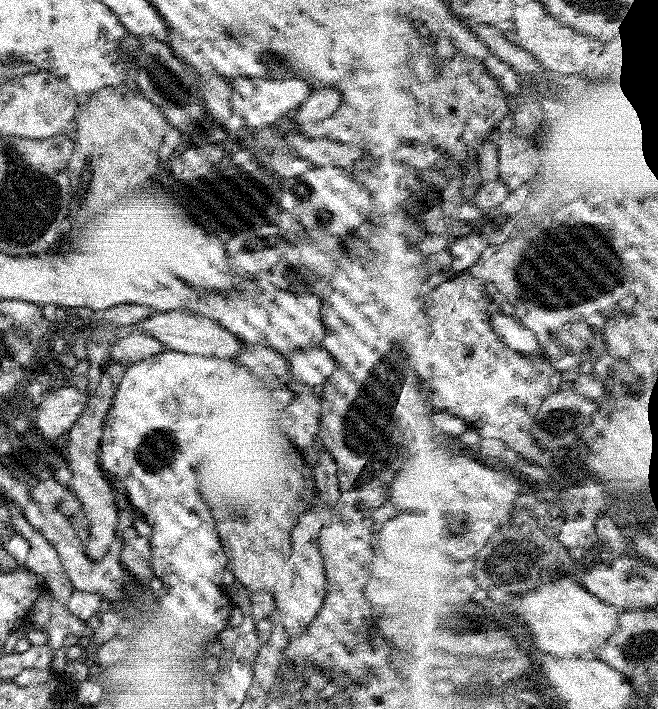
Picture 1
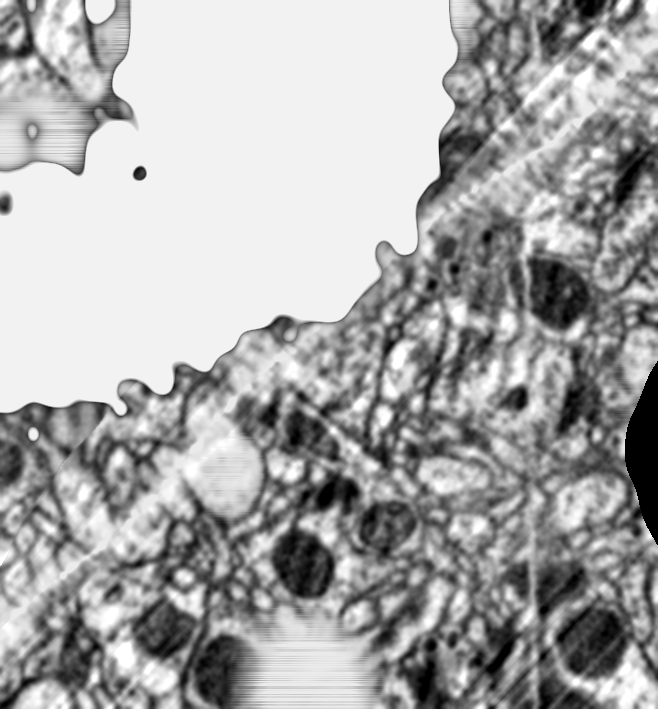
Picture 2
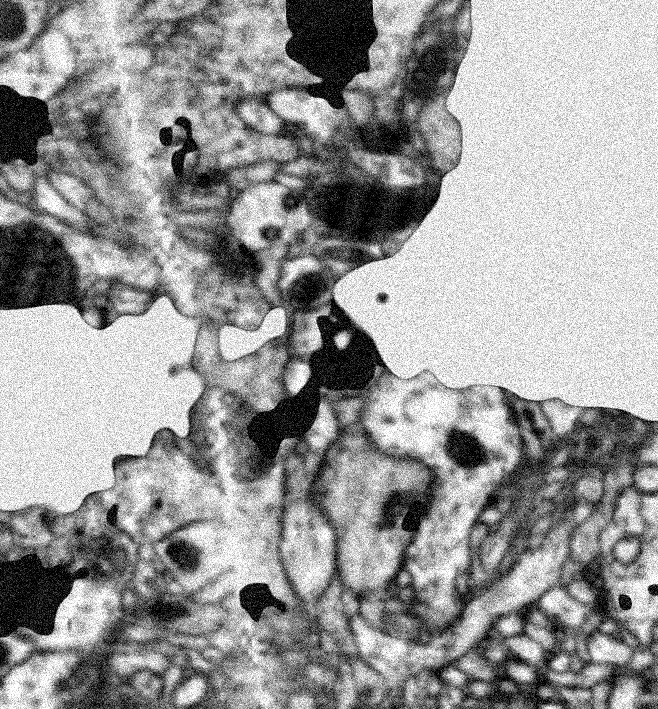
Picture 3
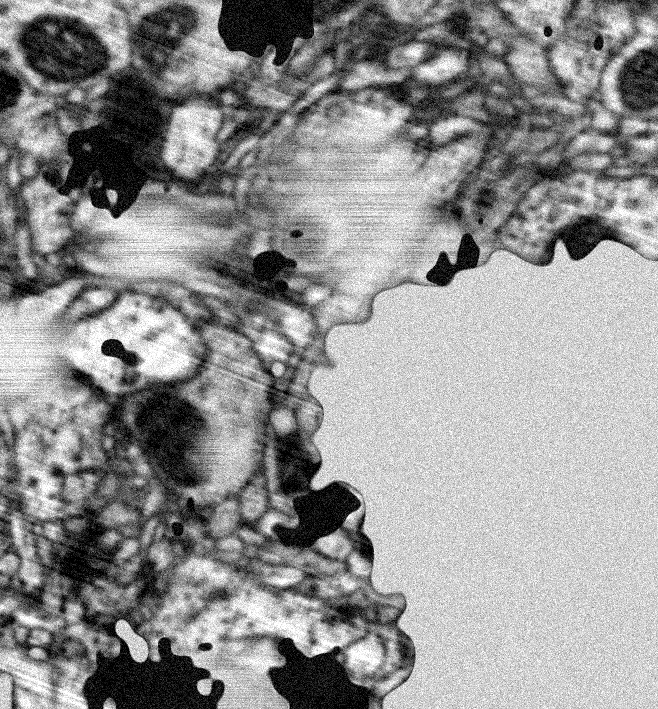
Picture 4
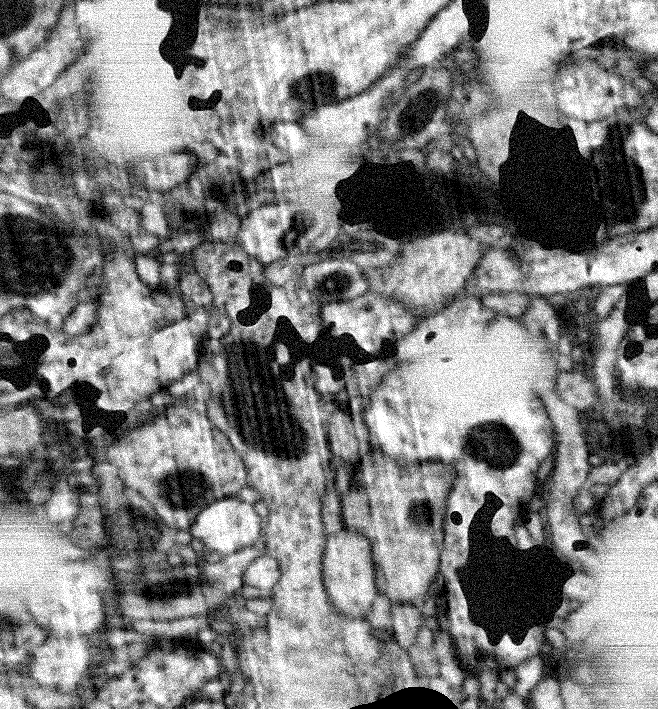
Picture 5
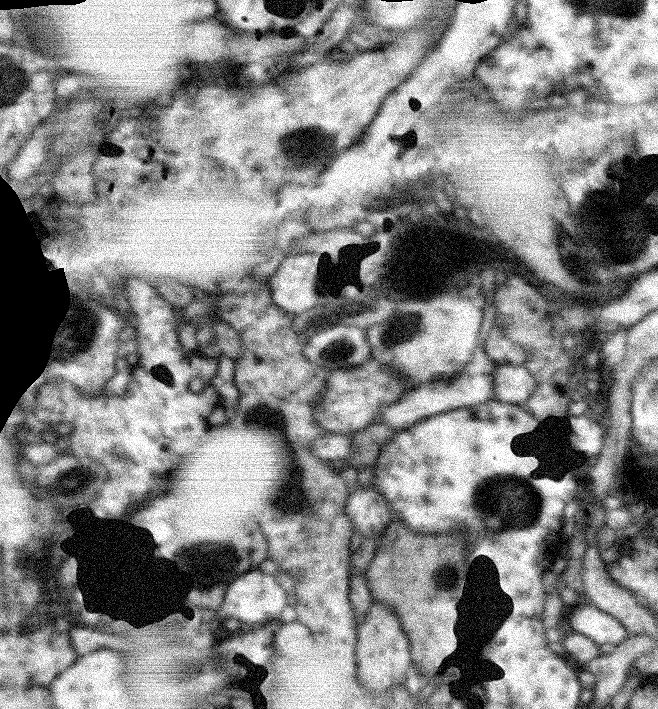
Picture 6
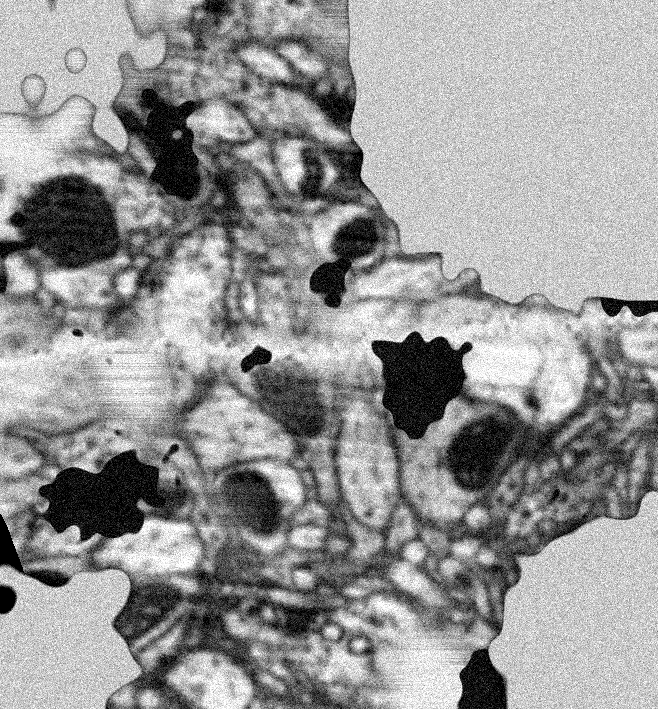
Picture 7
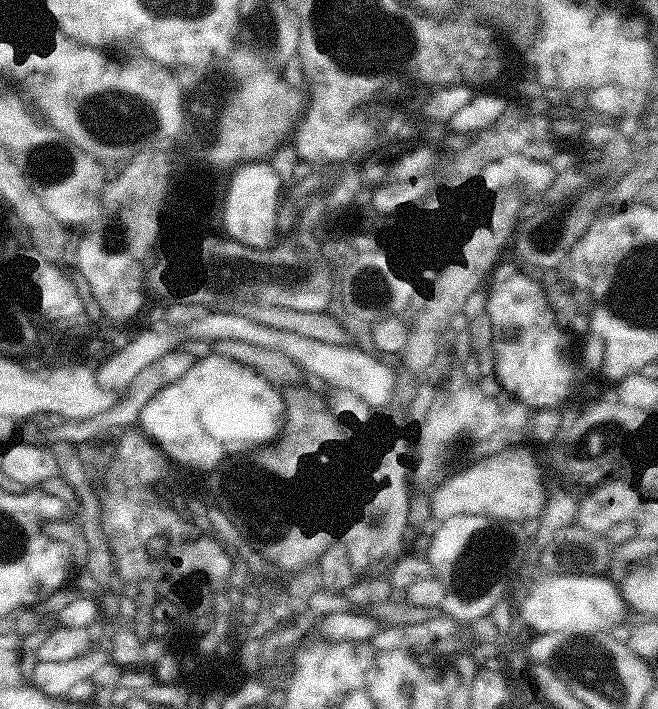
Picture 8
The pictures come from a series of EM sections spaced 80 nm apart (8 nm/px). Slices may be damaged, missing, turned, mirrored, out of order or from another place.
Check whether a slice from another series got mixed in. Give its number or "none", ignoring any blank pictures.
2

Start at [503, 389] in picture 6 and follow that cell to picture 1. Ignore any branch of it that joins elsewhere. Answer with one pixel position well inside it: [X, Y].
[135, 346]

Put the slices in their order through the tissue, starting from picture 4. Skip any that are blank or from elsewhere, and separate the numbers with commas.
4, 8, 7, 3, 1, 5, 6

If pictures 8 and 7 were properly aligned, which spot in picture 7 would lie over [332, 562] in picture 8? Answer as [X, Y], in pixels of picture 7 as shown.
[409, 507]

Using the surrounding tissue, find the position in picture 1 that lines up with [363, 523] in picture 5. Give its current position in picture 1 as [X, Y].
[301, 517]

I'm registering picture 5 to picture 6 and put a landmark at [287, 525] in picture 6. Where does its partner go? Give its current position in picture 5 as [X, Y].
[261, 455]

